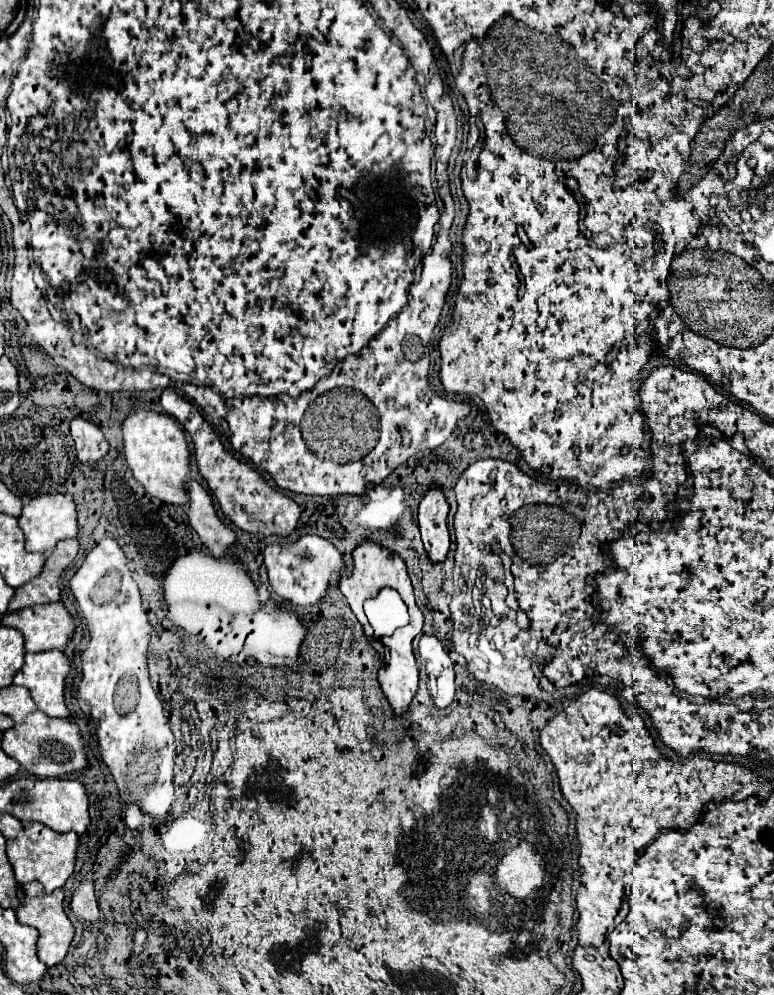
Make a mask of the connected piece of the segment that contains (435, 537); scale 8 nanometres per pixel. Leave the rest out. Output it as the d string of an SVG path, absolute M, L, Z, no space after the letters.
M432 485L424 493L418 505L418 521L420 521L420 535L422 535L424 549L434 563L444 561L450 547L450 533L446 527L448 511L450 505L444 493L440 491L438 485Z

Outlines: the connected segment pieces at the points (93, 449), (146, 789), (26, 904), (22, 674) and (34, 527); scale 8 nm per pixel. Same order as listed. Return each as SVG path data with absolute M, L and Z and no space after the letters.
M76 417L70 423L70 433L76 445L76 453L78 459L82 463L90 463L90 461L98 461L108 453L108 441L104 437L104 433L98 429L98 425Z
M106 537L92 547L92 551L84 559L82 567L78 569L78 573L72 577L70 589L86 617L86 625L90 631L88 649L84 649L84 653L82 653L84 677L78 687L80 709L86 715L90 715L98 727L102 759L108 765L122 797L134 799L134 803L140 805L140 809L144 813L148 813L154 819L164 821L168 815L168 809L172 805L172 799L174 799L174 781L172 779L174 779L176 743L174 743L174 733L168 725L168 717L164 713L162 701L160 701L158 693L152 689L150 675L148 675L146 655L148 655L152 625L148 621L146 611L142 609L140 591L128 569L128 559L112 537Z
M20 887L18 897L20 897L20 909L16 911L18 921L22 921L24 925L30 925L30 927L36 927L40 931L38 959L46 967L58 965L66 957L66 951L68 951L72 937L74 937L74 925L70 923L70 919L64 913L64 893L62 893L62 889L56 889L54 893L28 893L26 887Z
M62 651L26 653L22 669L14 677L14 685L22 685L30 691L34 703L48 717L70 717L64 701L66 677L70 673L70 661Z
M40 495L32 499L22 509L18 525L26 535L26 549L34 553L48 553L58 541L74 539L78 533L78 521L76 521L76 505L72 501L72 495Z

